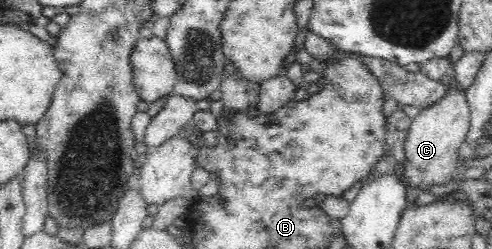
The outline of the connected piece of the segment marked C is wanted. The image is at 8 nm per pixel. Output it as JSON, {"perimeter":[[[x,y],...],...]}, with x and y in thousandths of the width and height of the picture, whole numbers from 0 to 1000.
{"perimeter":[[[909,349],[907,382],[890,406],[876,418],[874,430],[860,434],[858,446],[835,482],[827,546],[821,570],[821,647],[811,663],[811,691],[829,775],[829,795],[837,811],[858,767],[874,771],[876,751],[898,751],[915,735],[931,679],[931,606],[953,530],[957,498],[953,422],[949,418],[945,378],[935,378],[923,357]]]}

